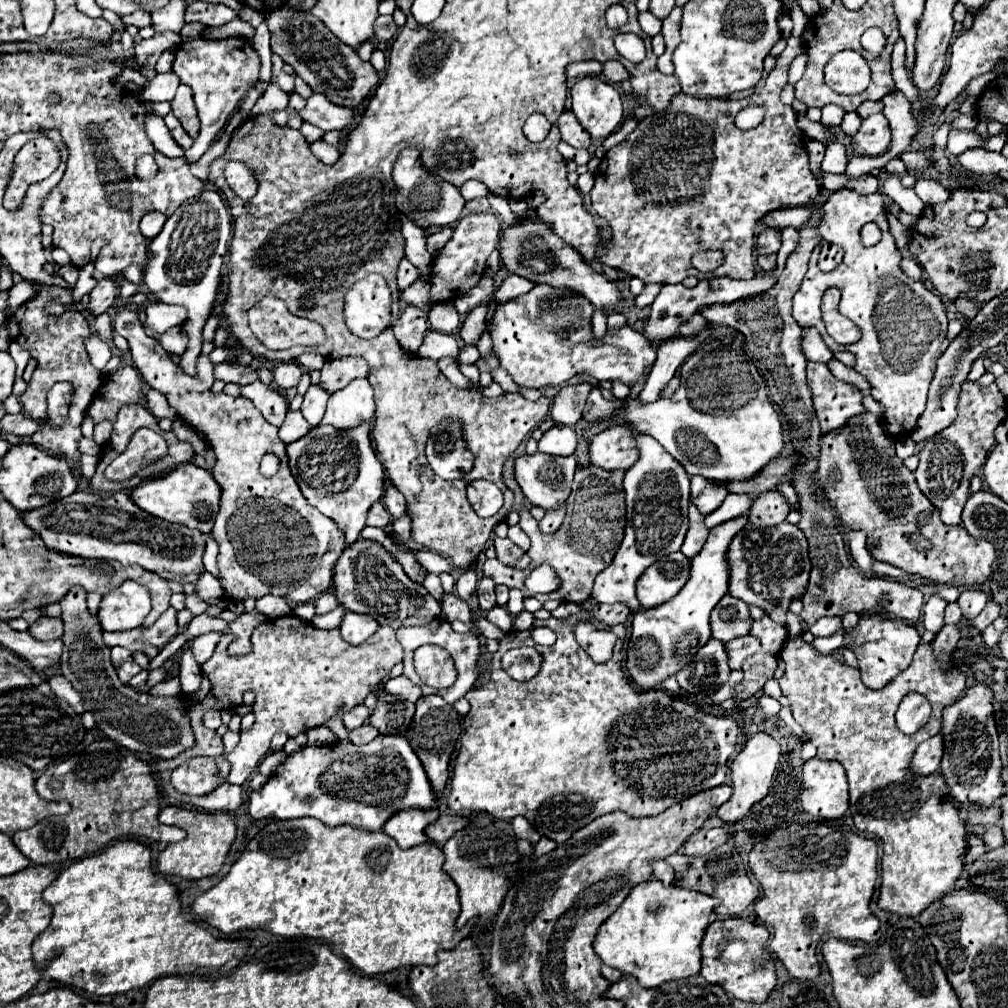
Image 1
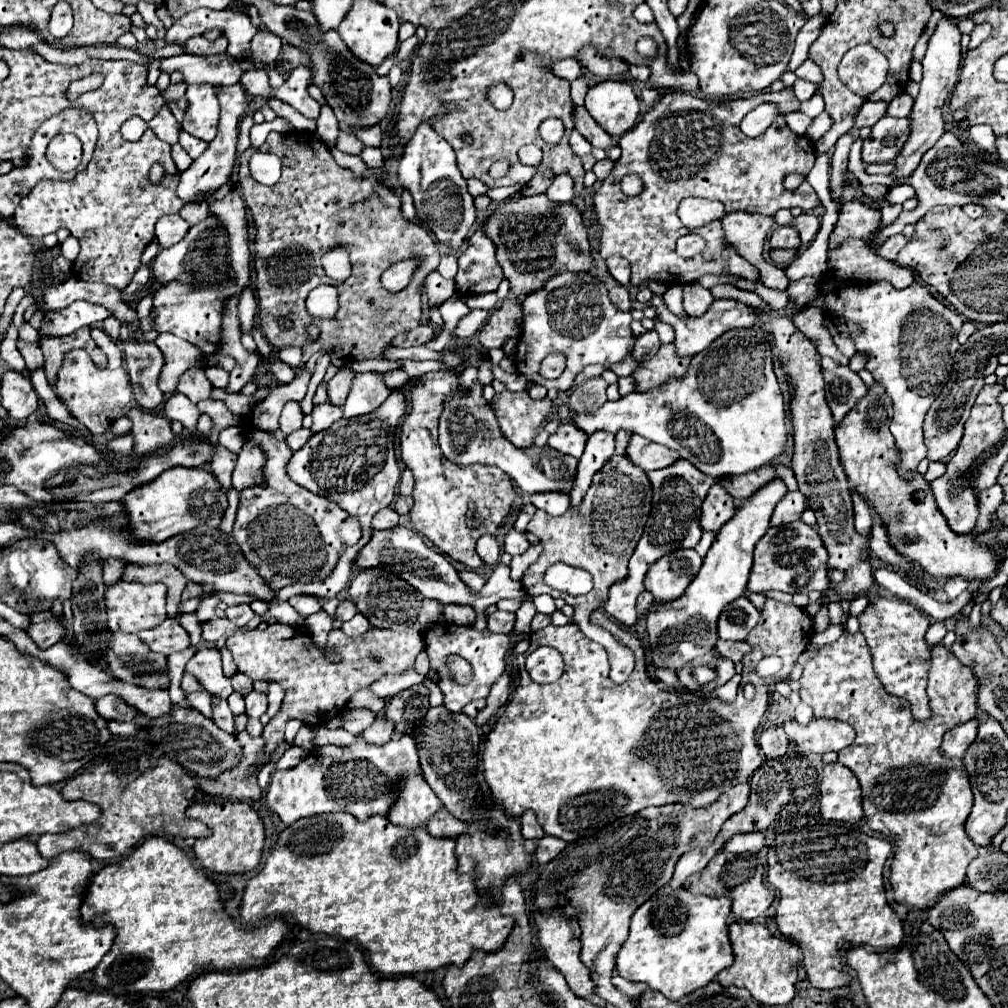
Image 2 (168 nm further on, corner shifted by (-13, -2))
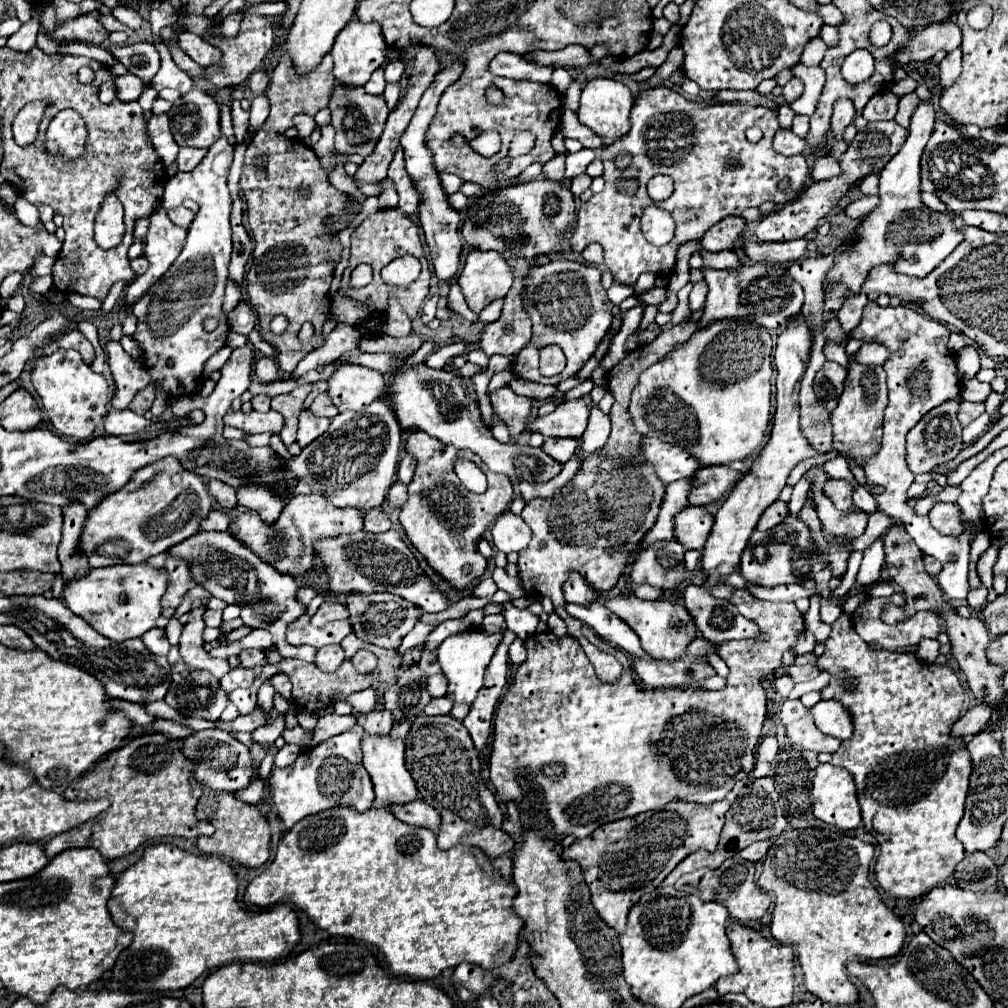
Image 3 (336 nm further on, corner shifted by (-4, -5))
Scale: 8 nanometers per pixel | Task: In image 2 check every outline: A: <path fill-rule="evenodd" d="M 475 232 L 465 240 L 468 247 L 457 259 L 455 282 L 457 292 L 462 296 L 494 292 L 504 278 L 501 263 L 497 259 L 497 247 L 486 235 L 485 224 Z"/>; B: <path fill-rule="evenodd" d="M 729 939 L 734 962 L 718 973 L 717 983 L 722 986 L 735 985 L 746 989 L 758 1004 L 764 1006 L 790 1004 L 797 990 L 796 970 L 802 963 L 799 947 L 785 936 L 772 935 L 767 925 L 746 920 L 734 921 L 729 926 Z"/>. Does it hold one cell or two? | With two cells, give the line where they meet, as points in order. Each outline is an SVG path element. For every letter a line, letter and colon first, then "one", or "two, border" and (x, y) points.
A: one
B: one

